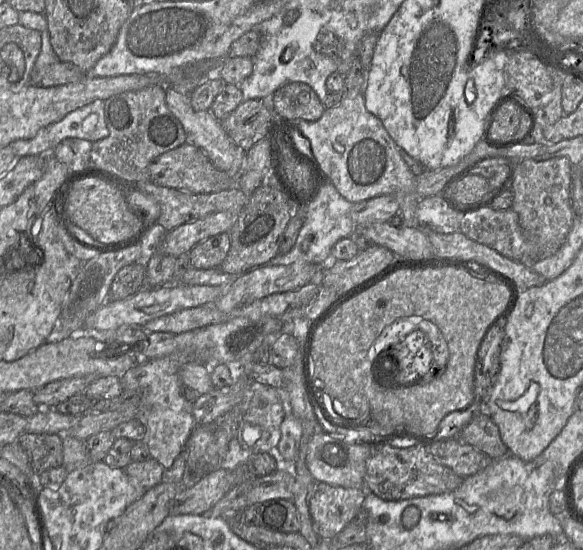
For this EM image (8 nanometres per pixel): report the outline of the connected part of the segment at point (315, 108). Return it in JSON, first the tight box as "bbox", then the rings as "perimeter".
{"bbox":[269,82,324,121],"perimeter":[[[302,82],[281,86],[269,98],[273,114],[292,120],[317,121],[324,113],[324,105],[313,89]]]}

